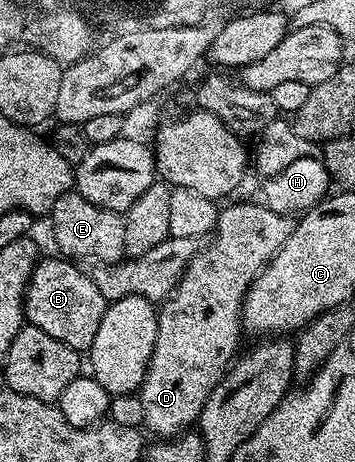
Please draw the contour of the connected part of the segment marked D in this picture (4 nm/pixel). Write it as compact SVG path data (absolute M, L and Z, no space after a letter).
M264 202L258 204L233 204L230 208L222 207L217 213L217 227L215 235L208 241L209 245L202 247L195 254L195 258L191 258L191 262L186 266L185 273L181 275L181 281L175 286L175 290L170 294L168 300L160 305L157 313L157 321L159 322L159 334L155 338L155 346L151 354L151 362L147 366L147 374L143 378L139 389L139 397L143 404L144 427L154 432L157 438L176 438L192 429L194 425L201 419L201 411L207 402L207 398L211 394L211 390L215 390L215 386L219 386L219 382L225 377L229 371L235 357L238 355L239 347L237 343L243 337L243 325L241 322L241 303L245 301L247 290L251 286L251 282L255 282L255 278L269 265L269 260L283 246L283 242L287 242L287 238L293 232L294 221L288 215L276 213L271 210Z

